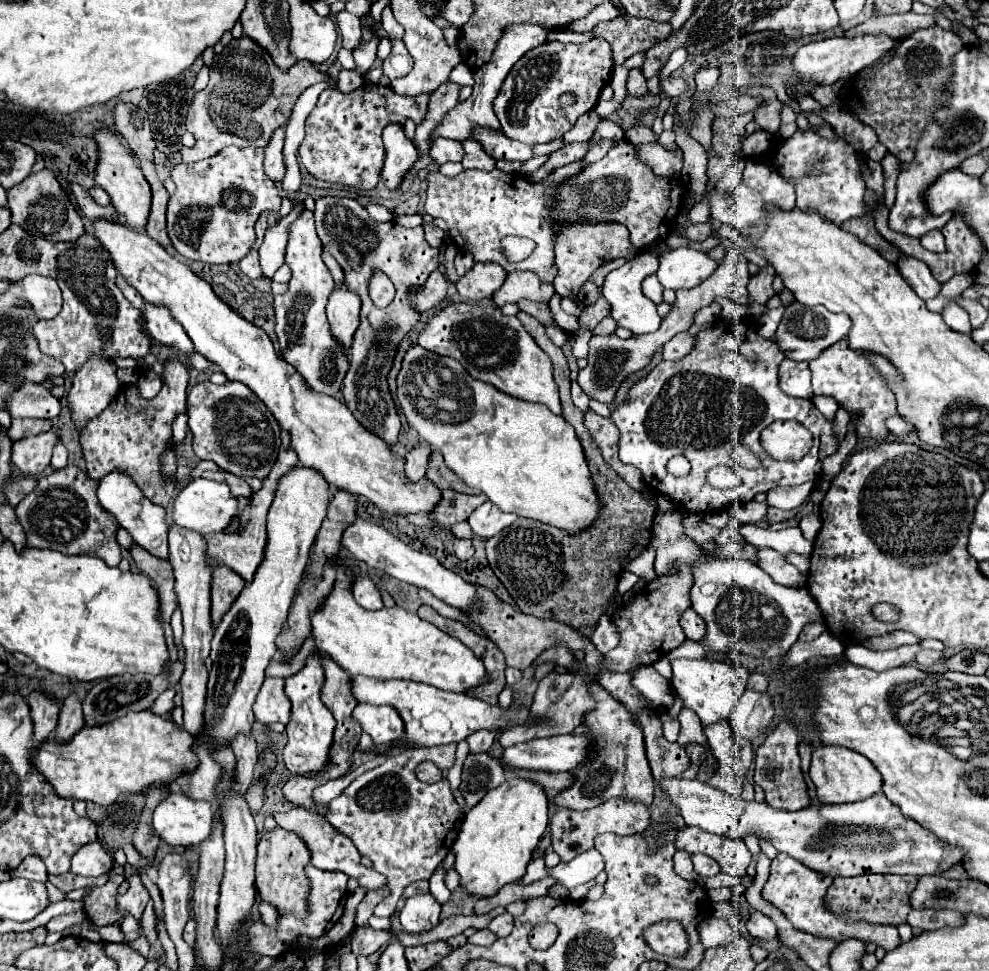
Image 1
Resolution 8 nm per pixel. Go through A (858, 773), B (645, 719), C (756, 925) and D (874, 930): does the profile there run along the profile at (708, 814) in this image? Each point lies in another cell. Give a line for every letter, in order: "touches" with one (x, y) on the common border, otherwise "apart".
A: touches (853, 801)
B: touches (670, 777)
C: apart
D: touches (805, 865)

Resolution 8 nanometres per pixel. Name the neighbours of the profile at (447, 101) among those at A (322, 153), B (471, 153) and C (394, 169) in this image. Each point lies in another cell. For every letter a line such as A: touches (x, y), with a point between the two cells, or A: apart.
A: touches (425, 110)
B: apart
C: touches (415, 148)

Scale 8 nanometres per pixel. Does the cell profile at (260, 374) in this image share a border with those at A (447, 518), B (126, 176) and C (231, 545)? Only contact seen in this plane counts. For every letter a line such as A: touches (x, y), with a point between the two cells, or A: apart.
A: touches (436, 502)
B: touches (130, 227)
C: touches (291, 447)

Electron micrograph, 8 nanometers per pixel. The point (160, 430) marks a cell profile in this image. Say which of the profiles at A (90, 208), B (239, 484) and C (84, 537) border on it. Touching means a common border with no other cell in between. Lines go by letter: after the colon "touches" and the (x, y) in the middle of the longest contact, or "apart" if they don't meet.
A: apart
B: apart
C: touches (90, 477)

